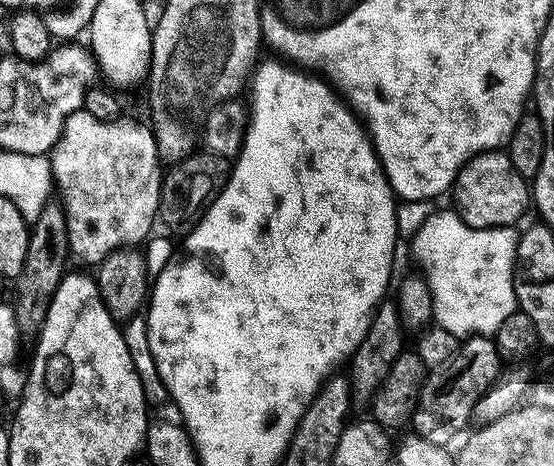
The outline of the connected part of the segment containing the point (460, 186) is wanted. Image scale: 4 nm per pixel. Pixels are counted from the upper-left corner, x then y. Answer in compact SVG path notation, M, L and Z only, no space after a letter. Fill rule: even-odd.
M506 152L479 153L467 162L455 177L454 212L469 227L474 229L505 229L514 226L529 209L529 185L513 167Z

